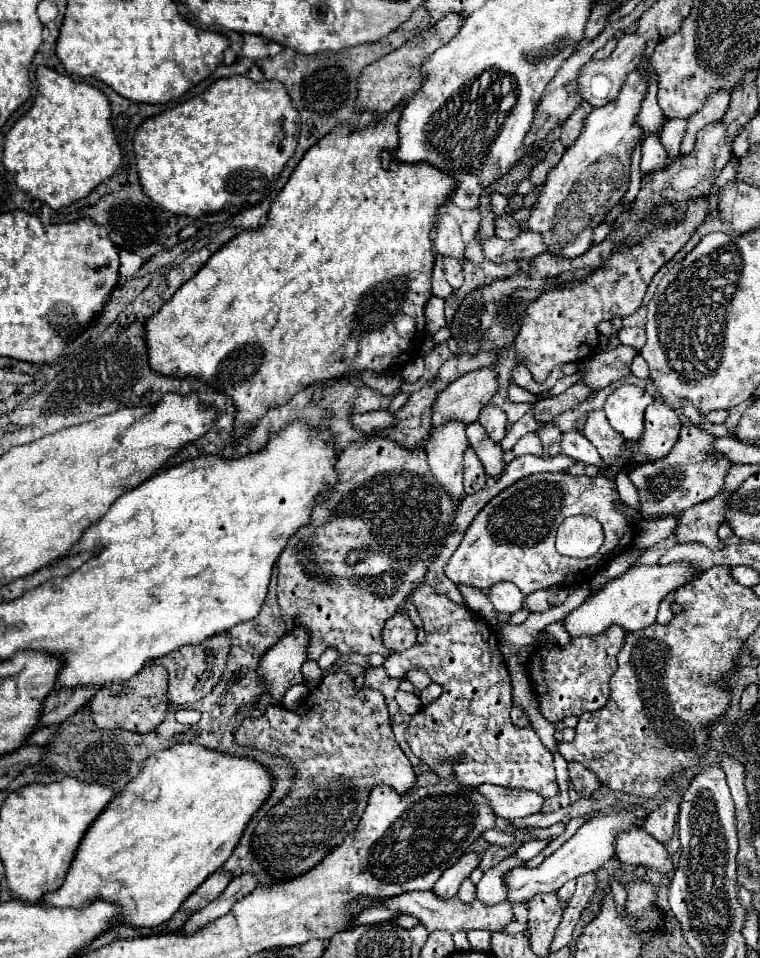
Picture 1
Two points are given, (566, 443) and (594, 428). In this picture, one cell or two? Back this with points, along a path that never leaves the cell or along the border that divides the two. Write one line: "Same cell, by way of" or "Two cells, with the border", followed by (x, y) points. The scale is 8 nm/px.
Two cells, with the border (582, 432), (585, 438), (590, 440), (591, 444), (597, 449), (606, 466)

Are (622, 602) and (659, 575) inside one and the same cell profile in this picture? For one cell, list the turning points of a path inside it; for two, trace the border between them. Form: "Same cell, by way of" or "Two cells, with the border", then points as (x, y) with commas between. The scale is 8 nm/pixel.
Same cell, by way of (642, 589)

